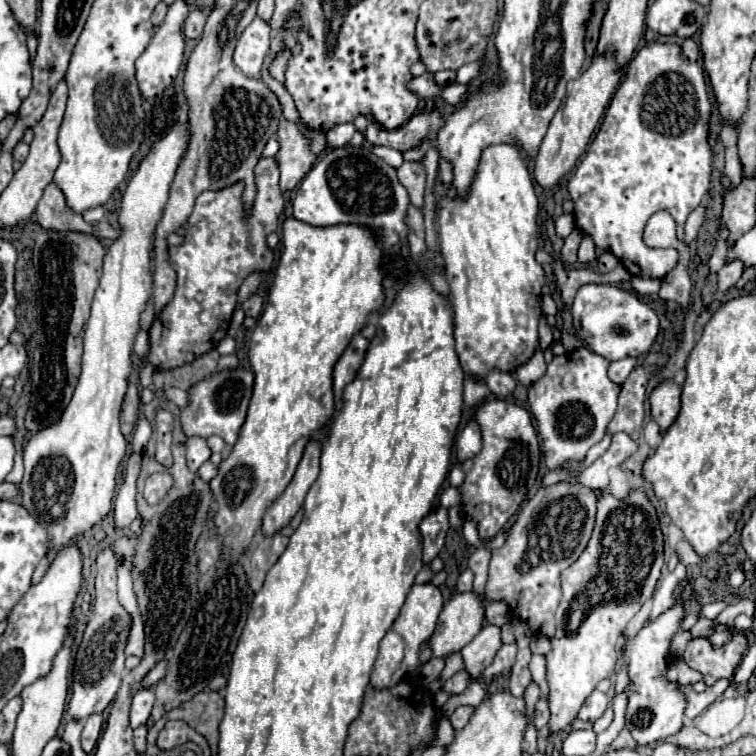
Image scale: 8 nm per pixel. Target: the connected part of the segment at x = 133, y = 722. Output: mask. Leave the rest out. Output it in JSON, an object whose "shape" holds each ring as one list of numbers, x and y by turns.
{"shape":[[138,689,138,693,132,699,132,709,130,709,130,727,132,729,136,729,148,721,154,701,156,701,156,697,154,697,152,689]]}

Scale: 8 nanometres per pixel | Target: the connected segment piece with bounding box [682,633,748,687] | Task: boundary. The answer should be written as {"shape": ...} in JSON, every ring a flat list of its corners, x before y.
{"shape":[[734,633,730,645,724,645,722,649,710,649,710,643,700,637,700,639,692,639,686,645,682,657,688,667,704,675,704,683,710,687,722,677,732,679,746,647,748,647,746,637,740,633]]}

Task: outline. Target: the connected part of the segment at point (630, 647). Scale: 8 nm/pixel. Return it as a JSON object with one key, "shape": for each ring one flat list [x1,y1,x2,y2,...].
{"shape":[[682,605,672,607,664,611,658,619,654,619,648,627,640,629,634,637,626,639,626,659,628,659,628,673,630,673,630,685,628,691,628,711,626,711,626,727,632,733,634,741,638,745,652,745,660,739,666,739,668,735,674,735,680,731,684,721,684,709,686,709,686,697,676,689,678,683,668,683,666,669,666,653,670,639,680,629,680,621,684,617]]}

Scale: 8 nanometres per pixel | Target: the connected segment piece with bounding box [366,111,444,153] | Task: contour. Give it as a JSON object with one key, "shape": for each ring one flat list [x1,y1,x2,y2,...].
{"shape":[[438,111,423,112,415,114,402,129,396,131,384,131,380,125,370,123,366,129,366,139,372,145,386,145,404,153,426,139,432,139,442,125,444,121]]}

